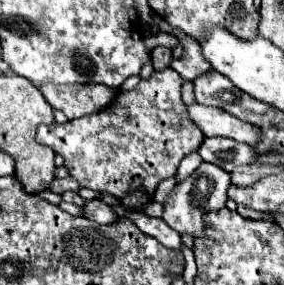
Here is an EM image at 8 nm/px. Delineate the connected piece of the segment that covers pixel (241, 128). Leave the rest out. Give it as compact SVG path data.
M200 103L188 105L188 117L200 127L206 137L230 137L248 145L254 145L260 137L260 131L250 123L240 121L238 117L218 109L206 107Z

